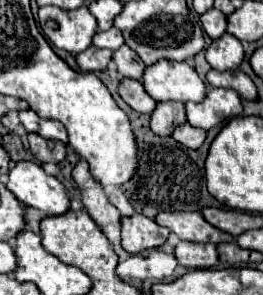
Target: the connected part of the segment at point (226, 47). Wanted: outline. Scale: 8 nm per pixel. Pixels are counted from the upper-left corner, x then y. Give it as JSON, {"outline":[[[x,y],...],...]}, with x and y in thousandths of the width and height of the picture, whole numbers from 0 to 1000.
{"outline":[[[848,115],[840,129],[810,136],[810,149],[779,169],[779,190],[825,237],[894,237],[924,210],[924,156],[894,122]]]}

